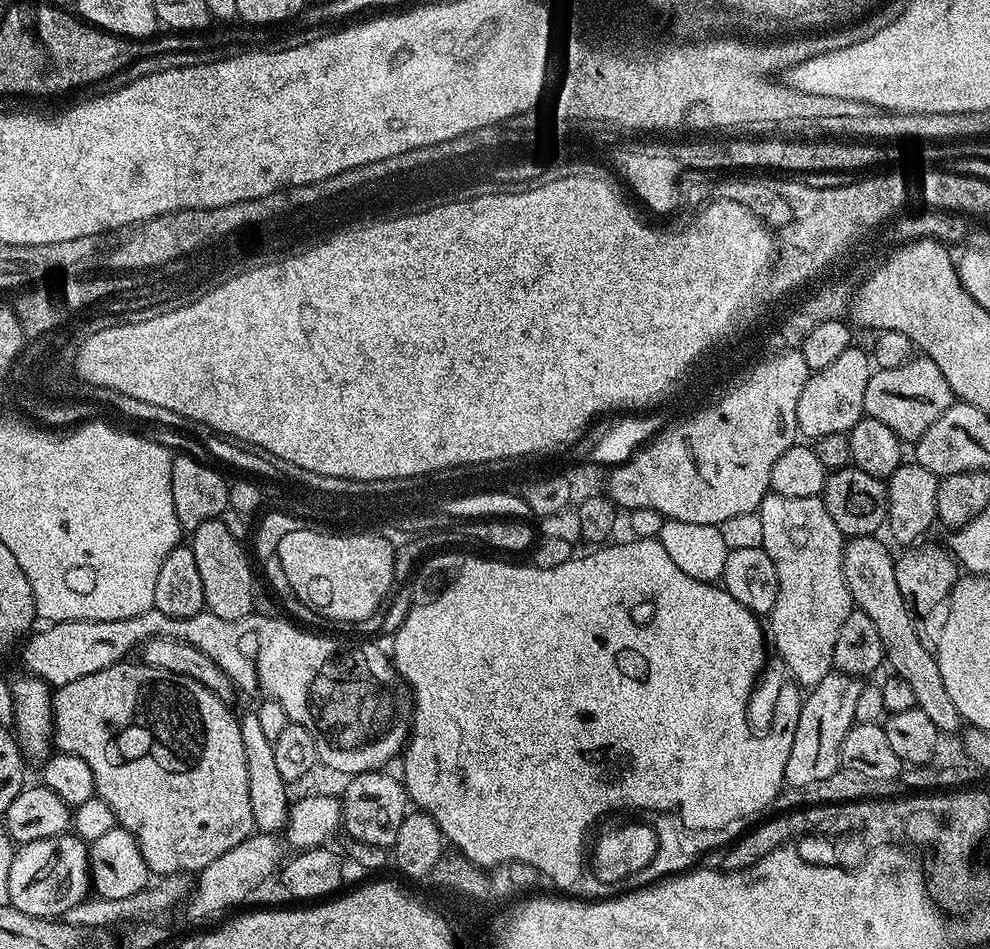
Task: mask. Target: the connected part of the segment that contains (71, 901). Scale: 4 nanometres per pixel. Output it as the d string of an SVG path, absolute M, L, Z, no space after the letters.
M75 834L38 838L38 842L19 845L10 862L10 904L22 914L63 918L70 906L89 899L88 850L89 845Z

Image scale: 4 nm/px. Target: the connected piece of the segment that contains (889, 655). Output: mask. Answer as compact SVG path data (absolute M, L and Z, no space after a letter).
M879 535L854 536L845 543L844 577L852 595L852 603L862 614L867 614L874 621L874 626L882 638L887 667L892 667L891 671L914 690L916 707L929 716L930 722L934 722L941 733L959 733L962 721L958 706L954 706L950 694L946 694L946 686L942 683L942 670L938 670L933 649L924 645L924 640L916 629L917 617L902 590L898 590L898 578L894 578L896 562L893 553L888 553L887 546L880 539Z

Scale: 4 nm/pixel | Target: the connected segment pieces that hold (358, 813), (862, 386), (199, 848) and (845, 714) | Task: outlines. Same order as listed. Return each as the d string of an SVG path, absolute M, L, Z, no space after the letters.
M384 770L361 772L349 779L340 801L342 824L351 839L387 848L395 845L398 829L410 808L407 792L399 777L394 778Z
M853 346L826 366L826 370L811 373L798 398L796 427L799 435L821 438L839 432L849 433L860 417L865 415L866 386L874 371L874 361L867 351Z
M121 662L106 670L98 670L98 674L86 674L66 686L55 689L52 698L52 740L55 747L62 752L78 754L78 758L82 758L82 762L90 766L96 795L104 799L110 810L114 810L117 825L126 829L139 842L140 853L149 873L157 877L189 874L188 872L198 874L206 866L210 866L214 858L222 858L226 850L234 850L238 842L253 835L256 828L254 810L250 810L250 782L246 779L246 750L240 733L240 722L237 713L232 713L228 707L225 701L206 690L202 682L194 682L194 678L170 674L170 670L151 668L139 662Z
M830 671L822 682L807 693L808 696L799 705L798 726L794 730L794 742L790 746L790 758L786 758L784 782L788 788L810 786L830 778L838 771L842 742L846 734L856 723L854 710L858 703L858 694L862 694L865 681L858 676L848 676L845 672Z

